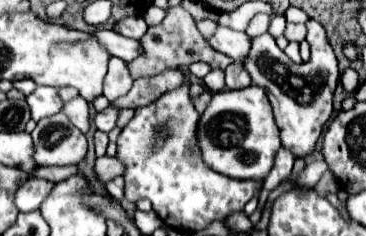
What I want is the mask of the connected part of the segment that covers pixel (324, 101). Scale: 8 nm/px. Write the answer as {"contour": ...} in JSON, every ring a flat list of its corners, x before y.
{"contour":[[309,19,306,22,306,27,306,40,310,41,311,47,309,62,293,64,285,56,285,52,275,44,275,40,269,32,251,38,249,54,243,60,243,66,249,72,253,84,267,90,277,128,281,130,281,142,295,156,307,156,309,152,313,152,315,142,319,140,325,122,333,114,331,100,333,100,333,90,339,80,337,58,325,38,323,26,317,24,315,20]]}

